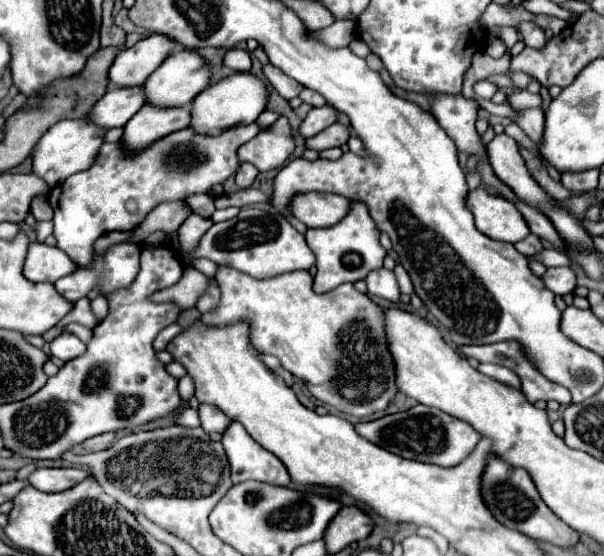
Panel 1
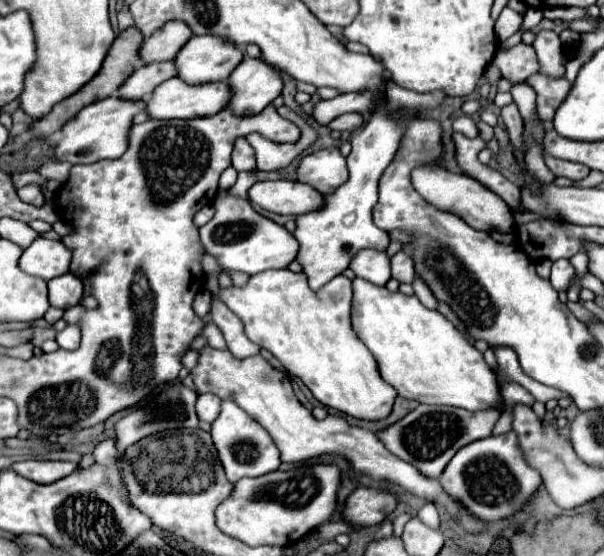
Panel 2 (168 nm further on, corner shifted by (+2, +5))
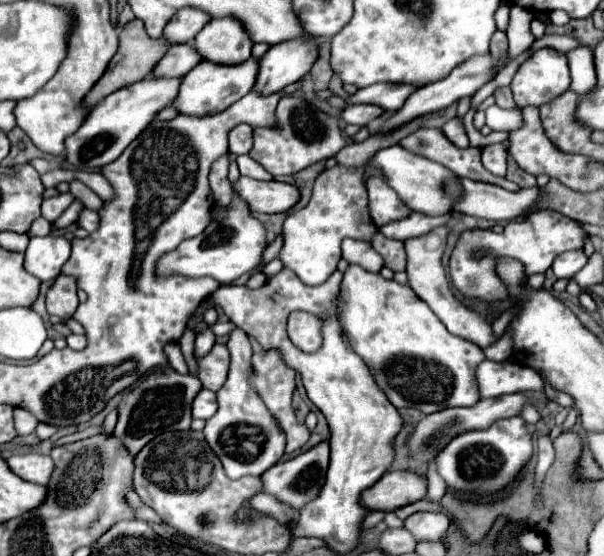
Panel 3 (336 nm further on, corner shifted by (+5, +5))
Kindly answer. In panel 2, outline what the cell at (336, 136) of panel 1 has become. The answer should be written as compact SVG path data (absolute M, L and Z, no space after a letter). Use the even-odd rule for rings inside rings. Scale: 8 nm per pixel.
M341 114L339 118L329 122L329 130L339 130L339 132L355 132L363 124L361 114Z

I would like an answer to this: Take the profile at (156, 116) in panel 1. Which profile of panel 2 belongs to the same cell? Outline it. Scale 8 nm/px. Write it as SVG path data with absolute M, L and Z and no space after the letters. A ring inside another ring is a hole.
M179 78L165 80L157 90L153 90L151 98L147 100L147 114L151 120L173 120L173 118L203 118L209 114L217 114L227 106L231 92L227 82L211 82L211 84L201 84L201 86L189 86L183 84Z

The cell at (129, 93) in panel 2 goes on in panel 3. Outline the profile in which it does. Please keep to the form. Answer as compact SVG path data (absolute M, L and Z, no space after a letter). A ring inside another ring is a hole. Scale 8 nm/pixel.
M190 42L184 44L174 44L166 56L158 62L158 66L154 68L154 76L186 76L198 62L202 60L202 56L196 52L196 48Z

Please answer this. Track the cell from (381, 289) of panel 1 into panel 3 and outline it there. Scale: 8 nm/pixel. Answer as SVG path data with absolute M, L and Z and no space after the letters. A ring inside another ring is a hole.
M346 238L342 242L342 258L350 264L358 264L370 272L380 272L382 268L382 256L372 248L370 242Z

